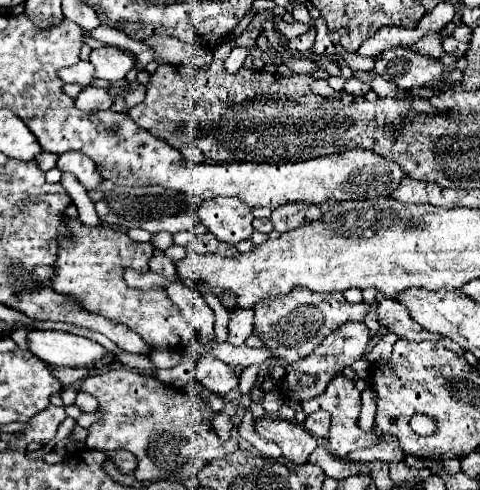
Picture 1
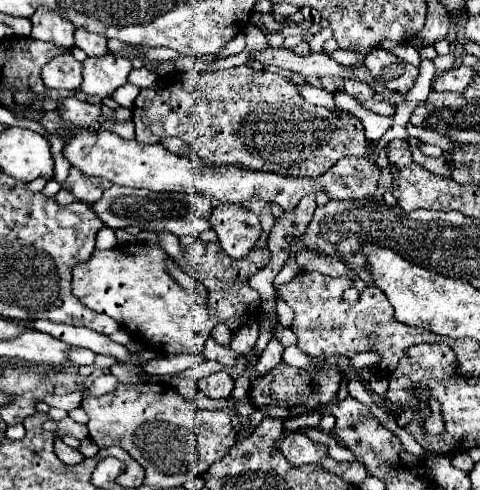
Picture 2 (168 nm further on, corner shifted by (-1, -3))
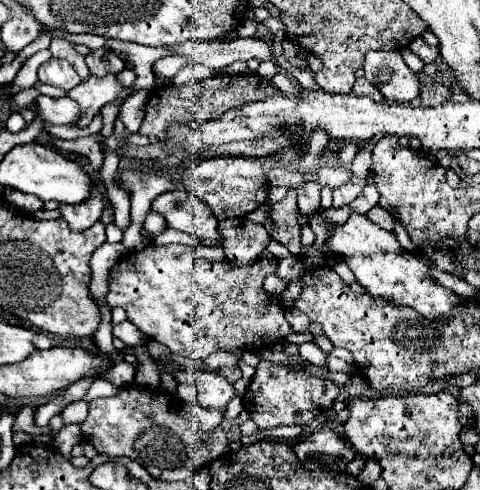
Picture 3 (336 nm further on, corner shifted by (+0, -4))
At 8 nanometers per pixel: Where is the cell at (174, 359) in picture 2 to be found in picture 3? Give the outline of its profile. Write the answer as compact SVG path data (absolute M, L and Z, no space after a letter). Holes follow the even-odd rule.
M214 352L214 354L206 356L206 358L202 360L202 364L204 364L206 370L218 370L218 368L222 368L222 366L239 367L236 357L232 356L230 352Z

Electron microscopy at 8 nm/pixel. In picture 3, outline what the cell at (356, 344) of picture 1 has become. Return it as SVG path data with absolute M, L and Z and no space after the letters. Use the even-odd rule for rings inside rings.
M260 360L260 364L256 366L256 374L242 396L242 404L250 412L250 418L258 424L258 428L268 430L280 424L290 426L290 424L310 422L320 412L328 410L338 398L338 394L340 394L340 388L332 380L308 376L306 372L286 368L284 364Z

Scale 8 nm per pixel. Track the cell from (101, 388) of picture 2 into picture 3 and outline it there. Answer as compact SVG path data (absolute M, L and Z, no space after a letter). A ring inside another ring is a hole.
M78 400L78 402L68 404L68 406L62 410L62 420L64 420L64 424L70 424L70 422L84 422L86 412L88 412L88 402Z

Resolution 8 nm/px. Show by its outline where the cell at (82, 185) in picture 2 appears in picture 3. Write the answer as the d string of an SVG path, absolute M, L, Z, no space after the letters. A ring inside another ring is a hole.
M94 182L94 190L90 192L90 198L86 202L80 202L80 206L70 206L70 204L60 204L60 212L64 220L70 224L72 230L86 230L90 228L102 214L108 198L102 192L102 184Z

